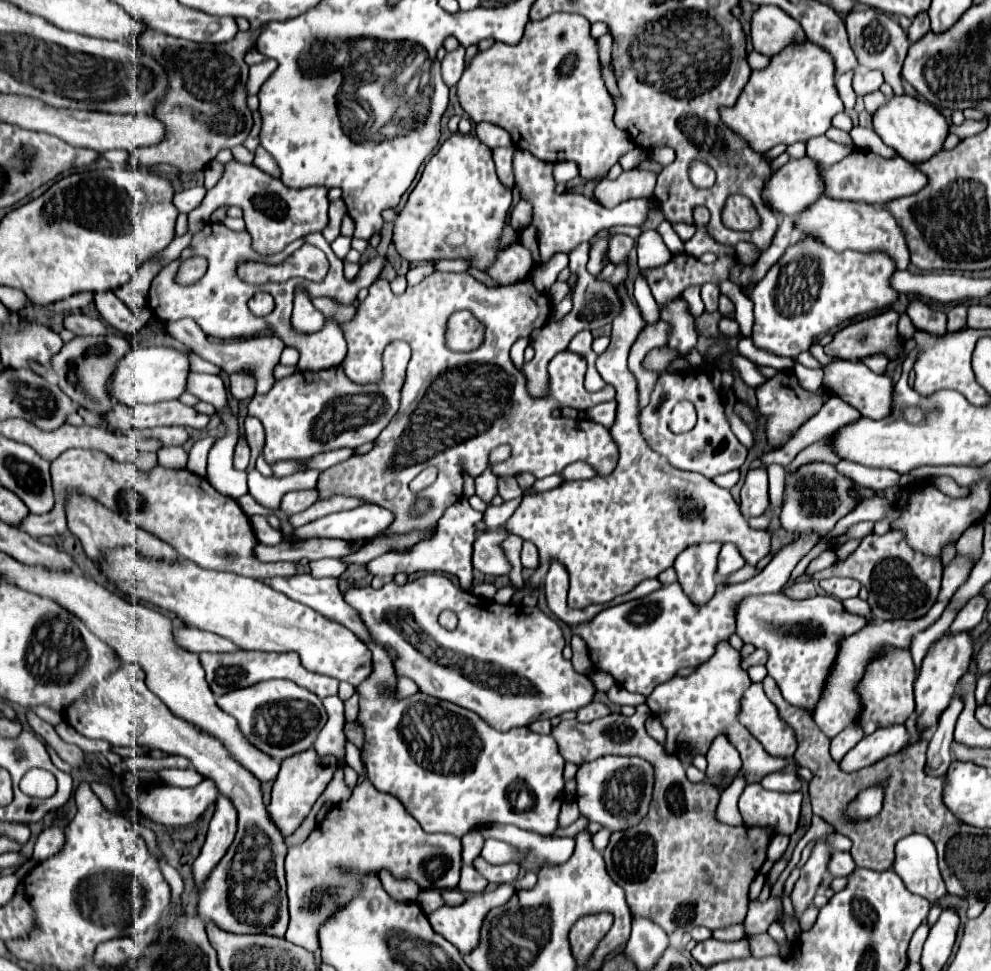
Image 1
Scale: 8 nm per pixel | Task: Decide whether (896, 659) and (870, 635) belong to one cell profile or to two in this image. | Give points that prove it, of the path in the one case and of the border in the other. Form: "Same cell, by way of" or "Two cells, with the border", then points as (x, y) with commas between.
Two cells, with the border (862, 702), (858, 687), (867, 673), (867, 666), (870, 666), (870, 663), (875, 658), (878, 658), (888, 649), (909, 650)

